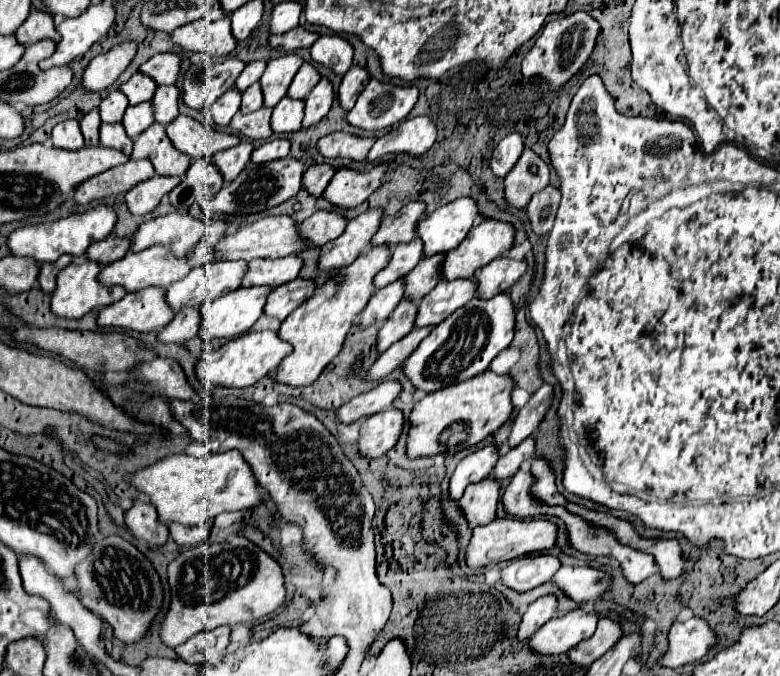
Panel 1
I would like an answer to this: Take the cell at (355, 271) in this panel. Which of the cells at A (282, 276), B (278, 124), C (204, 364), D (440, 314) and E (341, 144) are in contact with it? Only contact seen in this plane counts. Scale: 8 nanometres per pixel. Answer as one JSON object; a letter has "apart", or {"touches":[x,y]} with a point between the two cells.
{"A":"apart","B":"apart","C":{"touches":[286,355]},"D":"apart","E":"apart"}

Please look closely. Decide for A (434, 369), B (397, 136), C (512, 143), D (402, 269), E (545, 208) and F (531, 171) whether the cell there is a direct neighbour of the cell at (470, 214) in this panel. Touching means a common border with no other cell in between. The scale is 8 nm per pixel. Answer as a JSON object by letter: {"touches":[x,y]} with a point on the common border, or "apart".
{"A":"apart","B":"apart","C":"apart","D":{"touches":[423,244]},"E":"apart","F":"apart"}

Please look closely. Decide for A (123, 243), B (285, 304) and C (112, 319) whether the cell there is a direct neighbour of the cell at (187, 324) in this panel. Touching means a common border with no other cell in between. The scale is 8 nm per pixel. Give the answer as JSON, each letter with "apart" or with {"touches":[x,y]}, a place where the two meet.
{"A":"apart","B":"apart","C":{"touches":[169,322]}}

